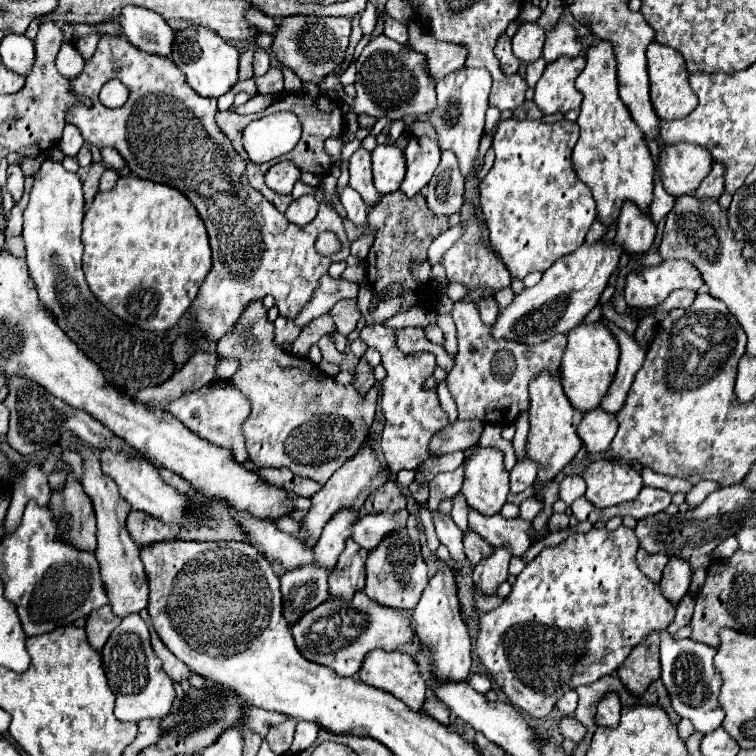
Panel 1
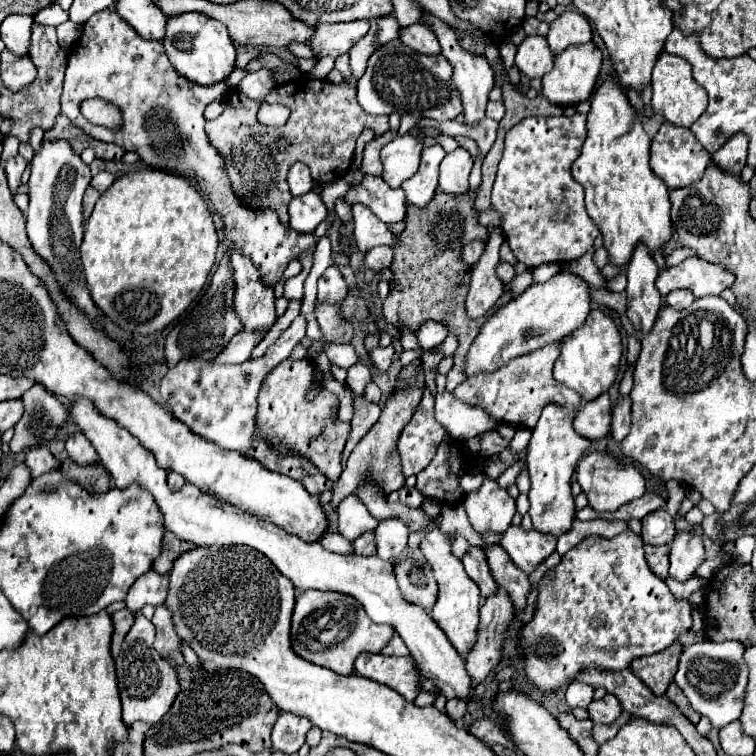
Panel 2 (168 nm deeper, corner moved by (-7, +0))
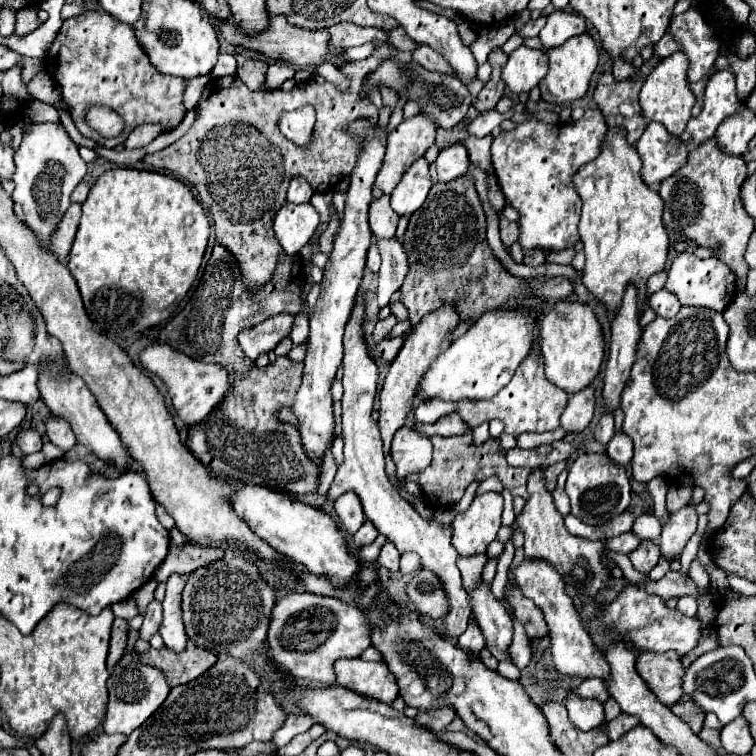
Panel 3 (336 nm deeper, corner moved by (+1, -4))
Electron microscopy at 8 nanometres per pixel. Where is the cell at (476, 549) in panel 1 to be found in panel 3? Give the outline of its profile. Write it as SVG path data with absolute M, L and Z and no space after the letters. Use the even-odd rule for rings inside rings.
M518 586L512 588L512 590L506 590L504 602L510 602L510 606L514 608L514 618L522 622L522 626L526 628L526 634L528 634L532 640L536 640L536 638L546 638L546 636L550 634L542 610L540 610L530 598L526 598L526 596L520 592Z

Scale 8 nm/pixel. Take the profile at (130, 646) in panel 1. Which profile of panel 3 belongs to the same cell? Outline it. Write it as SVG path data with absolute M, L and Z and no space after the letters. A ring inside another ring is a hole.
M126 652L122 660L114 666L112 678L108 678L108 708L104 718L104 732L106 734L124 734L130 736L132 730L136 730L168 696L170 686L166 684L166 678L162 672L158 672L152 666L142 664L134 652Z

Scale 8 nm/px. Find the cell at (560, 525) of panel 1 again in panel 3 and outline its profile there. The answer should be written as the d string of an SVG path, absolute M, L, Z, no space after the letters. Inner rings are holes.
M524 560L518 568L514 568L514 576L516 576L516 582L518 582L522 594L526 598L534 600L534 604L538 604L538 608L542 608L542 612L546 616L556 668L566 676L606 680L606 676L610 672L608 664L602 660L592 638L584 630L584 626L580 622L580 614L576 612L572 598L566 594L566 584L564 584L562 576L558 576L558 572L554 572L554 568L550 568L550 564L546 564L542 560Z

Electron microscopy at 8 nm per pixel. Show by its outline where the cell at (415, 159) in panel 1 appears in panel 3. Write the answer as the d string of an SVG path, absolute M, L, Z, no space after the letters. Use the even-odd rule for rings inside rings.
M420 158L410 166L410 170L402 176L398 186L394 188L394 196L390 198L392 210L398 216L410 216L424 204L430 188L432 180L428 174L428 162Z

